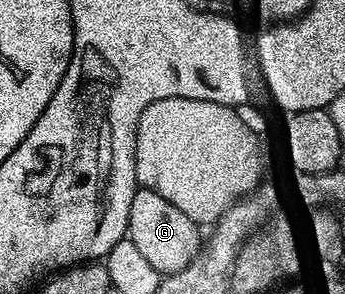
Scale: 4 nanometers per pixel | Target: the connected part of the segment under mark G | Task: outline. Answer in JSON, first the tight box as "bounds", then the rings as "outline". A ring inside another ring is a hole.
{"bounds":[127,188,199,276],"outline":[[[139,188],[131,200],[131,212],[129,213],[129,229],[127,236],[139,248],[151,268],[155,268],[163,276],[179,272],[187,266],[190,259],[197,254],[199,238],[197,242],[198,223],[191,221],[175,204],[163,200],[159,192]]]}

